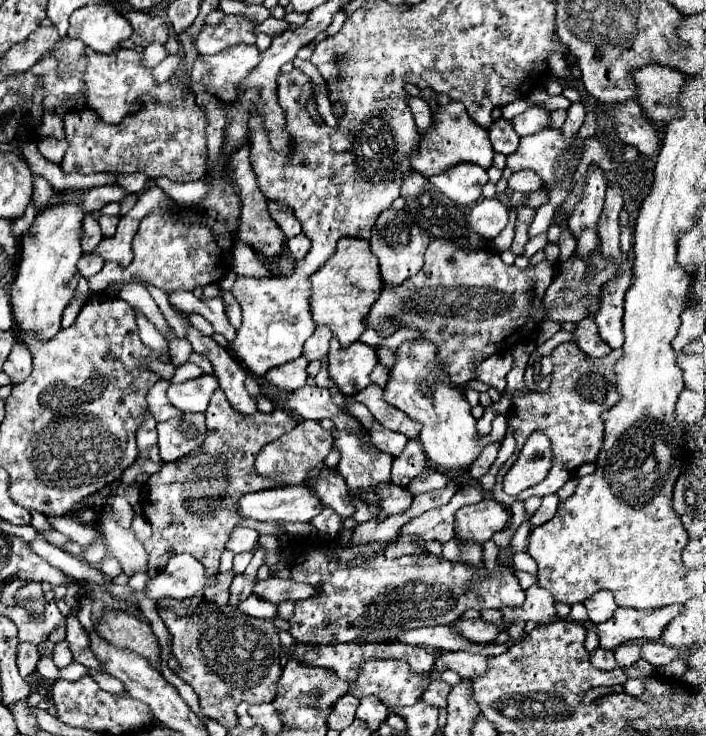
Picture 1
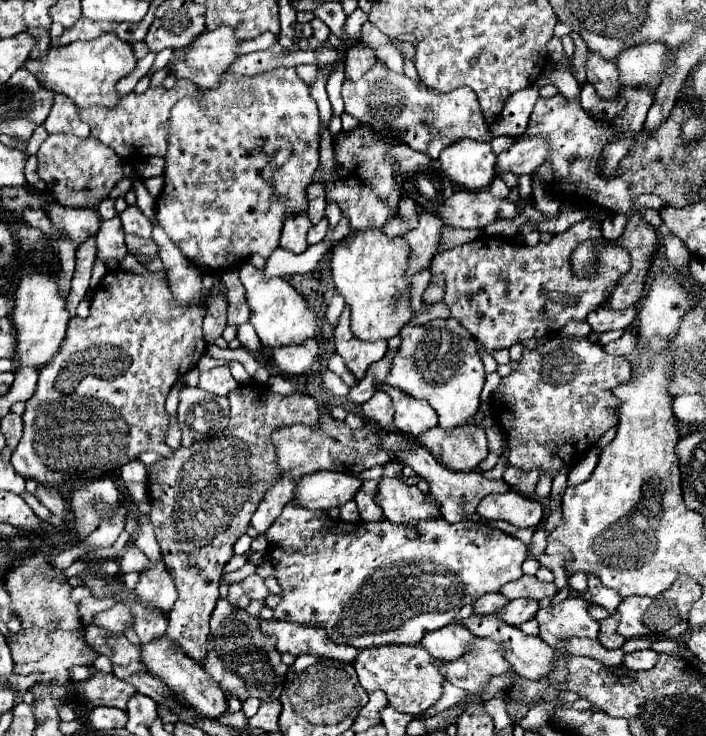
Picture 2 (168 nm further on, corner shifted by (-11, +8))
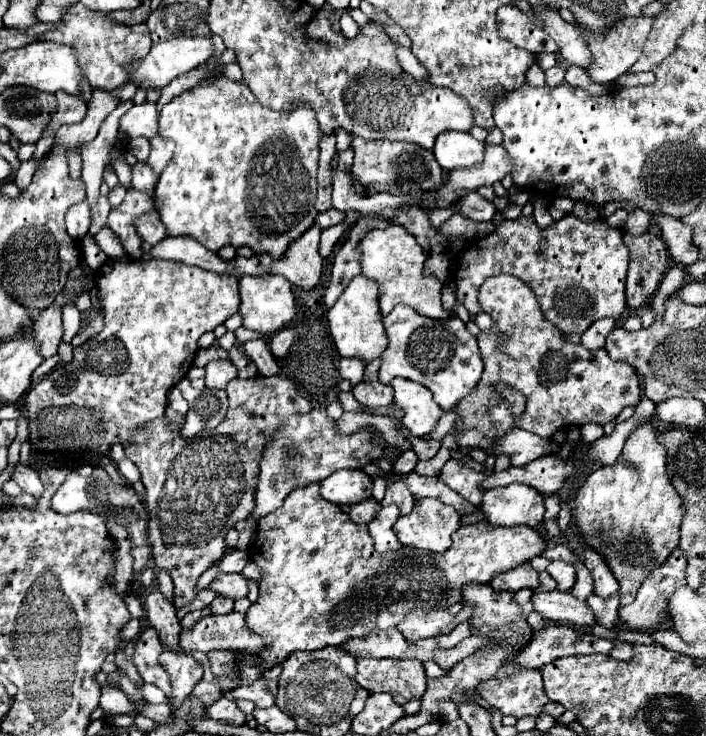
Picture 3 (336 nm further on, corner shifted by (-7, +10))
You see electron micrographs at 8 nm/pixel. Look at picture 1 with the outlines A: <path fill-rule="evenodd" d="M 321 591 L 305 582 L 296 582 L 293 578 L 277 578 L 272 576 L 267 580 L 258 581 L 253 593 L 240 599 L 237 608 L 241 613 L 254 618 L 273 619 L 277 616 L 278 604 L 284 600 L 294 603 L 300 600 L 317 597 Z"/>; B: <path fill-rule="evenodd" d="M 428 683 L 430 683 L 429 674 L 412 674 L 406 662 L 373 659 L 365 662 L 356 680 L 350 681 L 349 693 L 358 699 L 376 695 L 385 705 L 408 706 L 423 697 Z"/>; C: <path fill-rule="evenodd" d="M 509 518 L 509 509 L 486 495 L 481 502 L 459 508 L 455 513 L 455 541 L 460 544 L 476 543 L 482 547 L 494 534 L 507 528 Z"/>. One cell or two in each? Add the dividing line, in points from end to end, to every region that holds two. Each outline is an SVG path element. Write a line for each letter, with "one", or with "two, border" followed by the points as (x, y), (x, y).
A: two, border (252, 593), (274, 601), (277, 604)
B: one
C: one

